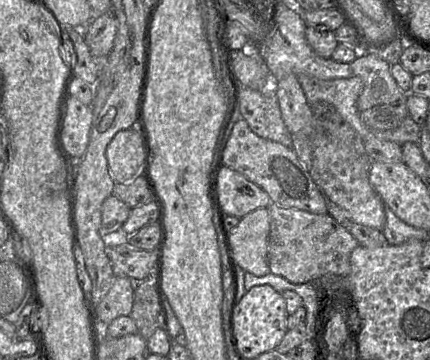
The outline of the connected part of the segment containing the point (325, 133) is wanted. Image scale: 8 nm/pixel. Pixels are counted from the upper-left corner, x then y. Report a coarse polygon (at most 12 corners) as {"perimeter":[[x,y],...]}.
{"perimeter":[[277,81],[293,150],[359,245],[388,245],[364,138]]}

